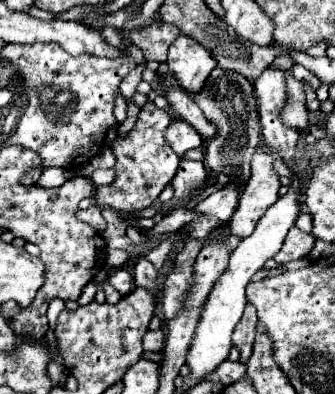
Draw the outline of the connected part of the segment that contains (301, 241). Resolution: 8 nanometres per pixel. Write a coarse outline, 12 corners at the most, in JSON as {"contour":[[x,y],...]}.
{"contour":[[296,225],[288,231],[276,263],[306,257],[314,237]]}

